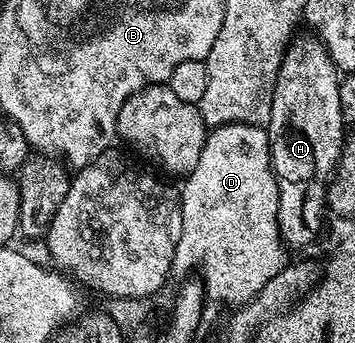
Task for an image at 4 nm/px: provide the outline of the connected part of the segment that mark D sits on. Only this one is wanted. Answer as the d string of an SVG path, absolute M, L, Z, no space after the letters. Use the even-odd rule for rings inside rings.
M241 123L214 126L201 147L197 167L184 181L179 199L181 239L177 239L171 272L183 279L196 265L208 302L244 305L289 264L288 250L279 236L279 188L271 170L266 128Z

